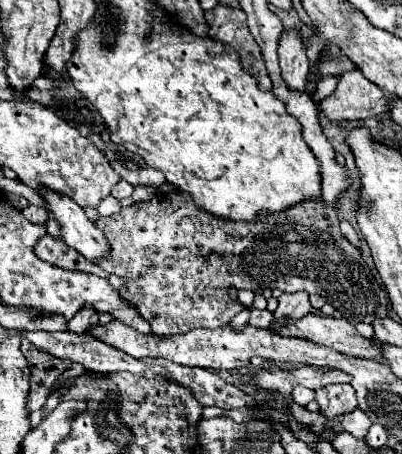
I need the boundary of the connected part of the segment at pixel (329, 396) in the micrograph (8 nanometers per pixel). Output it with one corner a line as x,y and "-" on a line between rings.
323,387
315,391
315,401
319,403
321,413
325,413
329,419
357,409
355,391
327,391
327,387

